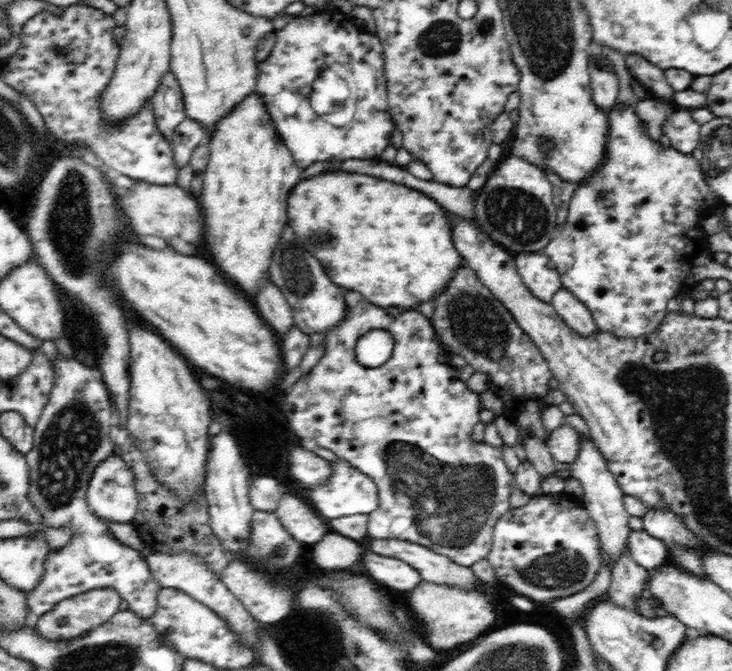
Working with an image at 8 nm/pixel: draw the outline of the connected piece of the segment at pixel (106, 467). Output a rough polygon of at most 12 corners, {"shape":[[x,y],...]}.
{"shape":[[113,453],[88,480],[87,504],[107,522],[133,524],[133,472]]}

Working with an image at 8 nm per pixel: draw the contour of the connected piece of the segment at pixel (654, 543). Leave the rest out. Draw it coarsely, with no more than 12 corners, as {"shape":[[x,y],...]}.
{"shape":[[644,529],[631,530],[627,546],[650,572],[670,563],[670,549]]}

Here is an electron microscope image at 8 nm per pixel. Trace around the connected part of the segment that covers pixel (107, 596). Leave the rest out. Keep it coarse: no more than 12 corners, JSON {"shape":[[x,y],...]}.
{"shape":[[94,589],[33,618],[40,635],[67,641],[108,622],[122,599]]}

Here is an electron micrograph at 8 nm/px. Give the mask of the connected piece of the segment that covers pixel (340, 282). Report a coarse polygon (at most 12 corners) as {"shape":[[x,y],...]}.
{"shape":[[324,172],[287,222],[336,286],[409,311],[462,258],[441,204]]}

